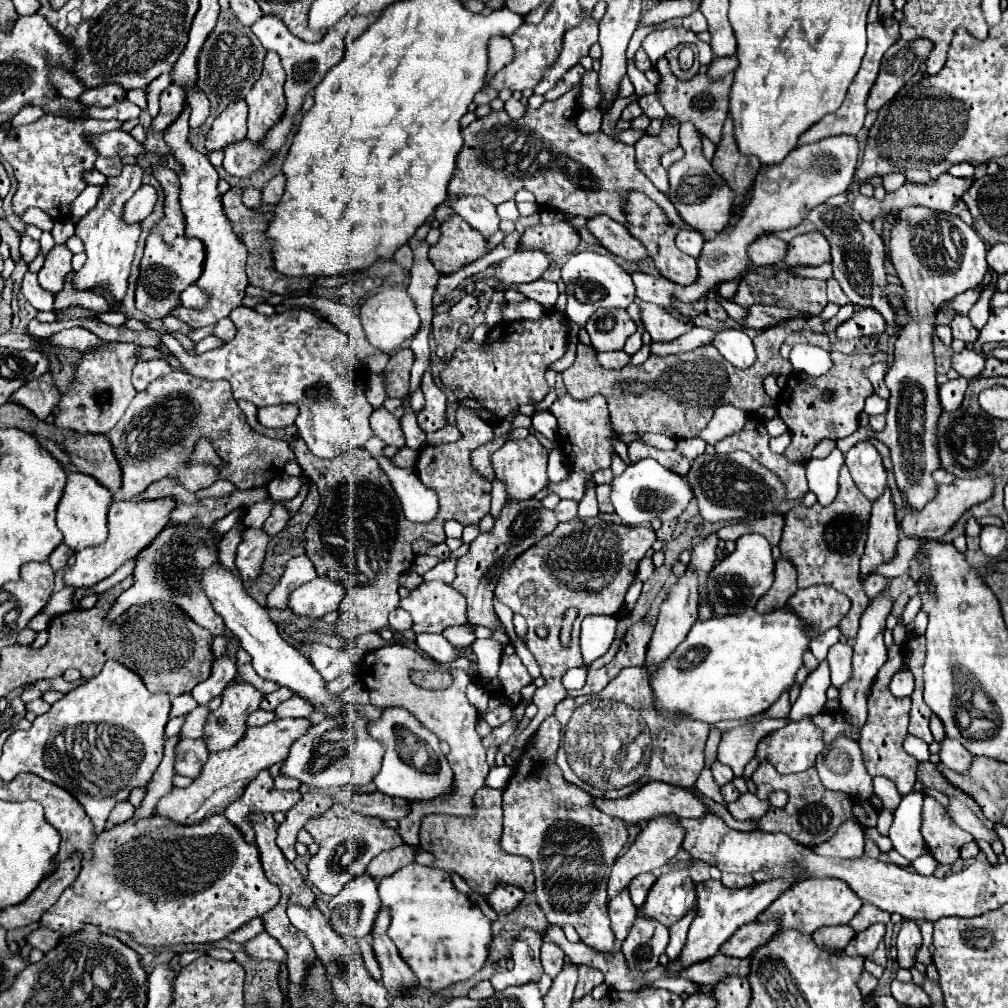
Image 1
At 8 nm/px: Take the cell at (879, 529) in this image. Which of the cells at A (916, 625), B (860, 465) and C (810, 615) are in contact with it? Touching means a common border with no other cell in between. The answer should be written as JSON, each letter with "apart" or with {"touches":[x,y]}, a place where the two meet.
{"A":"apart","B":{"touches":[880,495]},"C":"apart"}

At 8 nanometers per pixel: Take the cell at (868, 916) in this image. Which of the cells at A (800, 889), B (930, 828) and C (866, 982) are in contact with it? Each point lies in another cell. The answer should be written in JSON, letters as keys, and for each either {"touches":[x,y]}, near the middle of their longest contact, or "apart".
{"A":{"touches":[856,913]},"B":"apart","C":"apart"}

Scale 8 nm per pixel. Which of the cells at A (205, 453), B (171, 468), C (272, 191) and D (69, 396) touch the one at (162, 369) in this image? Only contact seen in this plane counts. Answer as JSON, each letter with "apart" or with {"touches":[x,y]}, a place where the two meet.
{"A":"apart","B":{"touches":[155,380]},"C":"apart","D":{"touches":[130,377]}}

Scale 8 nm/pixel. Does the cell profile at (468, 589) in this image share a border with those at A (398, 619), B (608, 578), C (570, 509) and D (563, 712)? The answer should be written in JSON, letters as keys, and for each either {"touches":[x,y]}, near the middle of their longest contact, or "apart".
{"A":"apart","B":{"touches":[519,556]},"C":{"touches":[556,516]},"D":"apart"}

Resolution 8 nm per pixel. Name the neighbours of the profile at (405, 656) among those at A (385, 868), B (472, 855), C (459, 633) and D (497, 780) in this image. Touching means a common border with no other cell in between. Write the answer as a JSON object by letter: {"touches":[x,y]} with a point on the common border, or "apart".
{"A":{"touches":[408,844]},"B":{"touches":[449,814]},"C":"apart","D":{"touches":[486,775]}}

